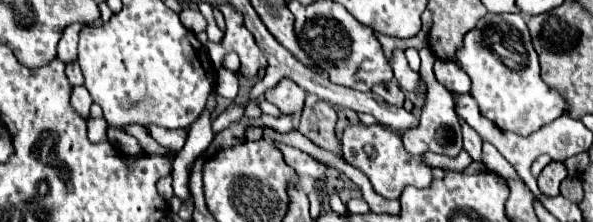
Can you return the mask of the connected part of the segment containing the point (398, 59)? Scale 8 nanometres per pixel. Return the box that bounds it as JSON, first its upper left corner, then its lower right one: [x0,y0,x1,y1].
[391,50,419,92]

